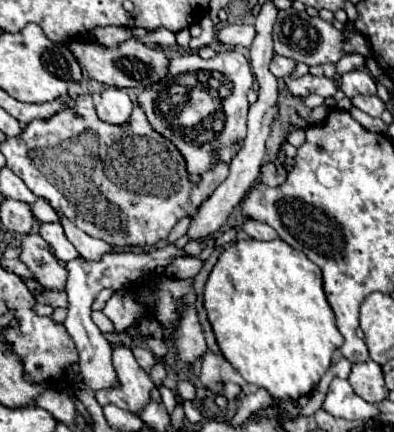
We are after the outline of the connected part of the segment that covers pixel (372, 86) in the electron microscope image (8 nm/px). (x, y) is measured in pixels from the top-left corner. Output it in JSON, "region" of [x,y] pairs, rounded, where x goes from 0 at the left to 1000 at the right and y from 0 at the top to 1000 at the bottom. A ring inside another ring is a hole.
{"region":[[[893,162],[863,181],[863,208],[893,227],[893,222],[944,222],[954,218],[954,190],[934,162]]]}

